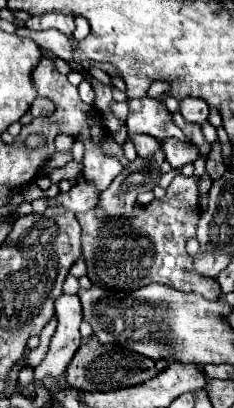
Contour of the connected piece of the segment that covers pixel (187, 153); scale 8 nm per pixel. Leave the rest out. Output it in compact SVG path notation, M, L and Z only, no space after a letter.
M176 138L162 140L162 150L164 150L166 162L172 168L182 168L184 164L192 162L198 156L198 148L196 146L188 146L186 142L180 142Z

